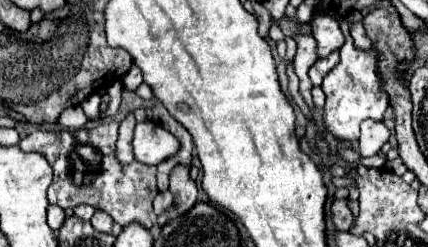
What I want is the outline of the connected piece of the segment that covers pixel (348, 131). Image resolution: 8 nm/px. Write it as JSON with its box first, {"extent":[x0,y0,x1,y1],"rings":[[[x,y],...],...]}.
{"extent":[322,18,388,140],"rings":[[[340,18],[339,25],[346,38],[344,46],[340,48],[340,64],[332,68],[324,82],[322,90],[326,88],[326,106],[324,106],[324,128],[338,140],[358,140],[360,134],[360,124],[366,118],[372,118],[376,122],[382,122],[384,112],[388,108],[388,96],[380,86],[380,78],[376,74],[376,62],[378,54],[376,52],[362,52],[352,44],[352,38],[349,32],[345,32],[345,18]]]}

